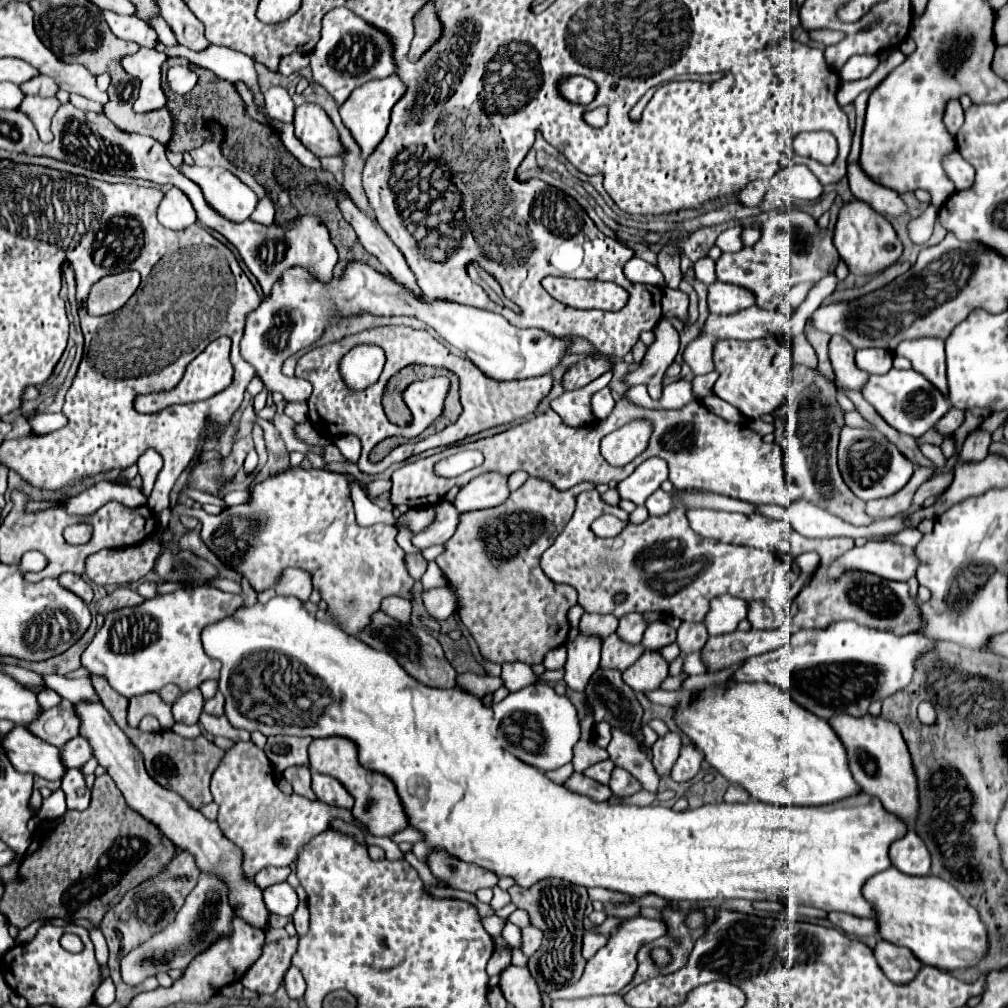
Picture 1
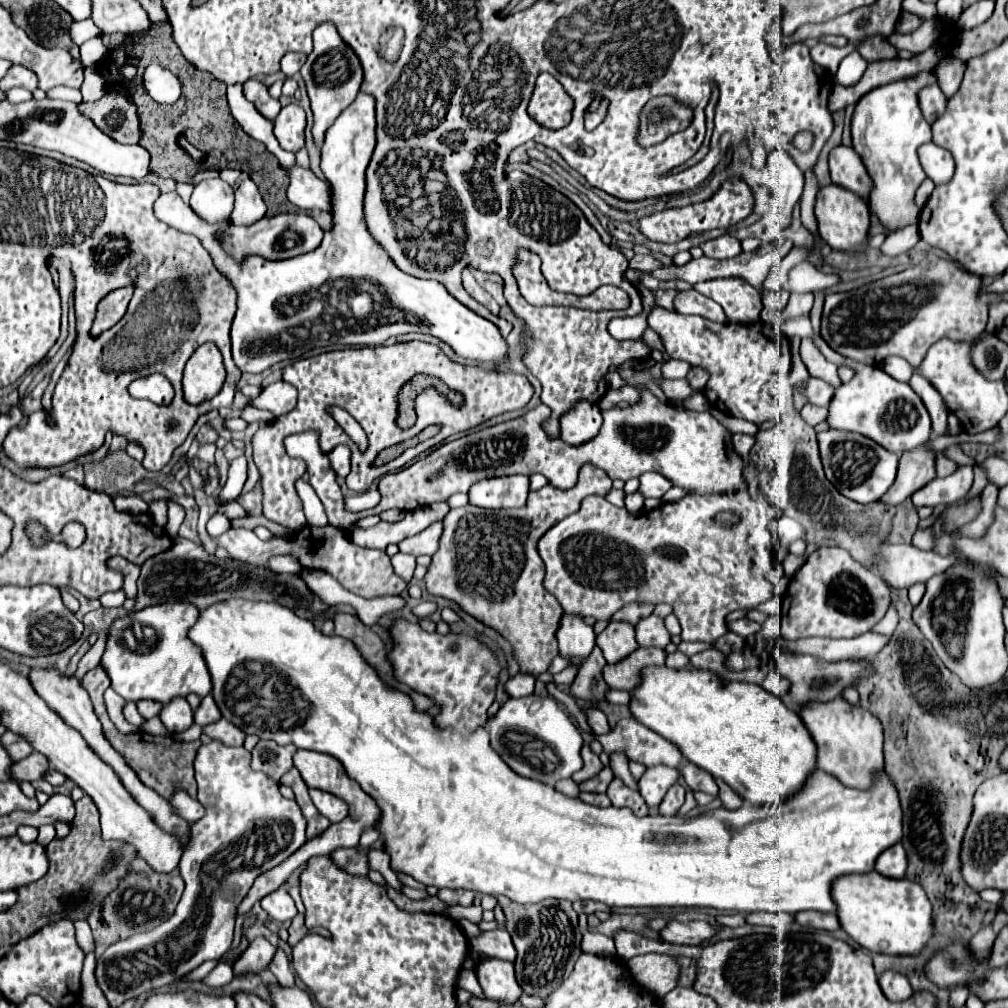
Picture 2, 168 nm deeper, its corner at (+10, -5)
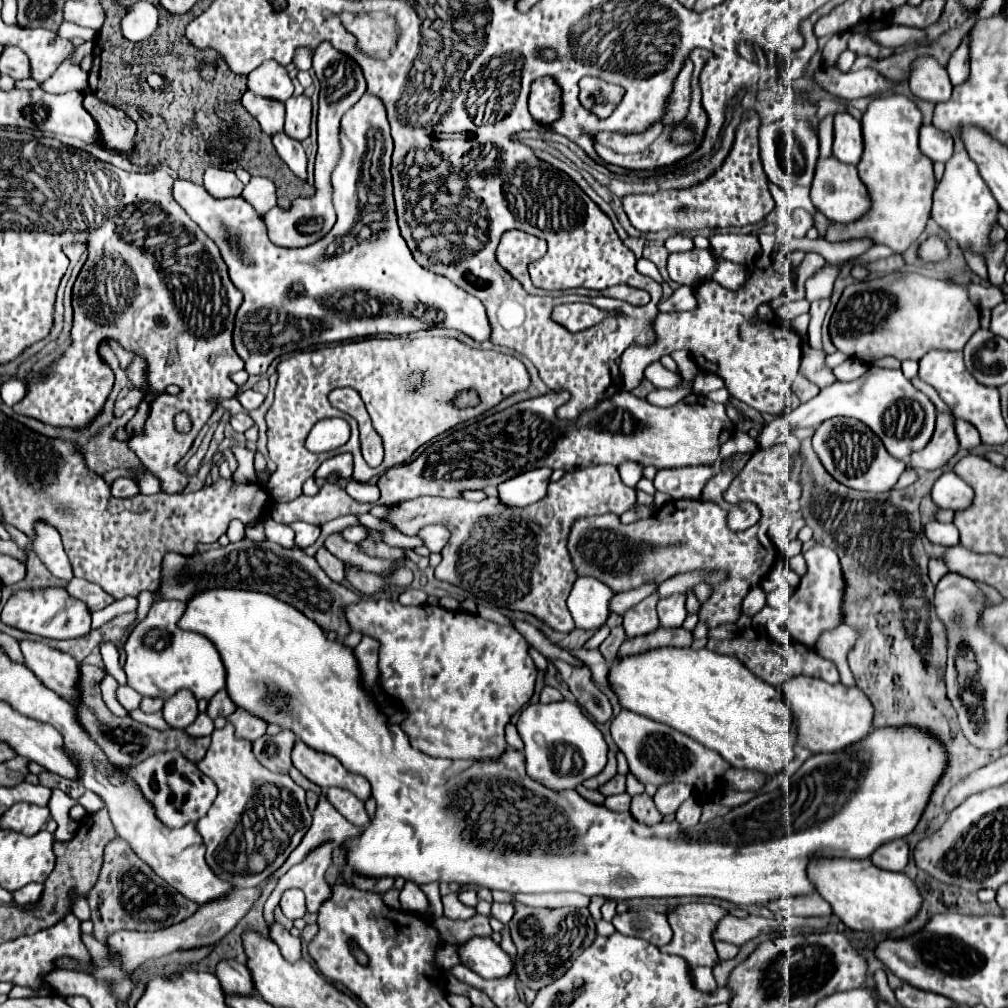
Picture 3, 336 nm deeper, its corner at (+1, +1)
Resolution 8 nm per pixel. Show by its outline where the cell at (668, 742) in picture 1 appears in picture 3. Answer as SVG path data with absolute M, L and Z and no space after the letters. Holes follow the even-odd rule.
M669 783L665 787L661 787L655 795L655 805L659 809L659 813L663 817L673 817L675 809L679 809L679 805L693 795L693 789L683 785L683 783Z

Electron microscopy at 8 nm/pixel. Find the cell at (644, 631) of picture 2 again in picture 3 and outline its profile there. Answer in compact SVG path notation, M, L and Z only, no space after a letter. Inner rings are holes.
M675 593L675 595L663 597L657 605L657 611L659 611L661 627L681 627L687 617L685 593Z

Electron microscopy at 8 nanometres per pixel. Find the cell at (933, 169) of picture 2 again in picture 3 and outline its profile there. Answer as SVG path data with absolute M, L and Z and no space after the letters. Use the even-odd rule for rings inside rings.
M923 125L923 129L919 129L919 149L931 161L945 163L953 155L953 137L941 129L935 129L933 125Z

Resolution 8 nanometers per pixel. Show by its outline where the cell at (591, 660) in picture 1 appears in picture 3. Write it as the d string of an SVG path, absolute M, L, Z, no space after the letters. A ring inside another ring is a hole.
M577 577L567 607L579 629L599 629L609 617L609 599L613 597L611 587L595 581L593 577Z

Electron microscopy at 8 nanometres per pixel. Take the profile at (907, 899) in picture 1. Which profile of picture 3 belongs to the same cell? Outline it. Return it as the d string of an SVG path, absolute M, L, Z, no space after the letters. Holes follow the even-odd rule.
M831 859L831 861L811 861L807 875L815 885L815 891L831 905L833 915L837 915L847 927L857 931L877 931L887 933L907 923L921 907L919 889L905 877L905 873L883 871L871 861L851 861L851 859Z

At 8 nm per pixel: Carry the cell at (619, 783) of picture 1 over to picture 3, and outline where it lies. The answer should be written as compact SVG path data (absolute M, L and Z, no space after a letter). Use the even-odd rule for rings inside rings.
M647 793L633 797L633 801L631 801L631 815L643 825L657 825L659 819L663 819L661 813L655 809L653 799Z

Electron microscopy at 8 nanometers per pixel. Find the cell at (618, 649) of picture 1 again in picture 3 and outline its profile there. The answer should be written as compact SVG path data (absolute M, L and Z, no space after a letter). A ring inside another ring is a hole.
M653 593L623 613L623 627L627 631L627 637L647 635L659 627L659 617L655 609L657 601L659 593Z

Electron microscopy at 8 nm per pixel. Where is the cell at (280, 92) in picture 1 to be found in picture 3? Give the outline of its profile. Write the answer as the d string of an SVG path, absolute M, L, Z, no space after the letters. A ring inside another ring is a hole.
M265 61L261 63L247 81L249 89L255 95L277 99L277 101L287 101L293 95L293 83L287 75L287 69L279 65L277 61Z

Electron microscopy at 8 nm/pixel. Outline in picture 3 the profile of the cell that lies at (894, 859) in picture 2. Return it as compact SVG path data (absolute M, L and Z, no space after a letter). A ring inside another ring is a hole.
M905 839L891 841L887 845L881 845L875 853L871 853L869 859L885 871L903 871L909 859L909 847Z

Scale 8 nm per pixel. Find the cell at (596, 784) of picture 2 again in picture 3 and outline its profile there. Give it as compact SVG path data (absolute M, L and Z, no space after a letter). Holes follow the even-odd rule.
M615 775L615 777L613 777L607 785L603 785L599 791L601 791L605 797L623 793L623 791L625 791L625 777L623 777L623 775Z

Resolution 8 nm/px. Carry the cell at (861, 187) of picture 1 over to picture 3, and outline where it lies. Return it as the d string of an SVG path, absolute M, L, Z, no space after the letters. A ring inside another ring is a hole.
M837 113L835 115L835 141L833 141L833 155L843 161L857 165L863 155L863 135L861 123L851 113Z

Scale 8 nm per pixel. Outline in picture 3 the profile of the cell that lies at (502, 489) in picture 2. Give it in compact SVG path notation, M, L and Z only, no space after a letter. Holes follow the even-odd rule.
M541 467L499 485L499 499L509 507L525 507L545 497L553 469Z

